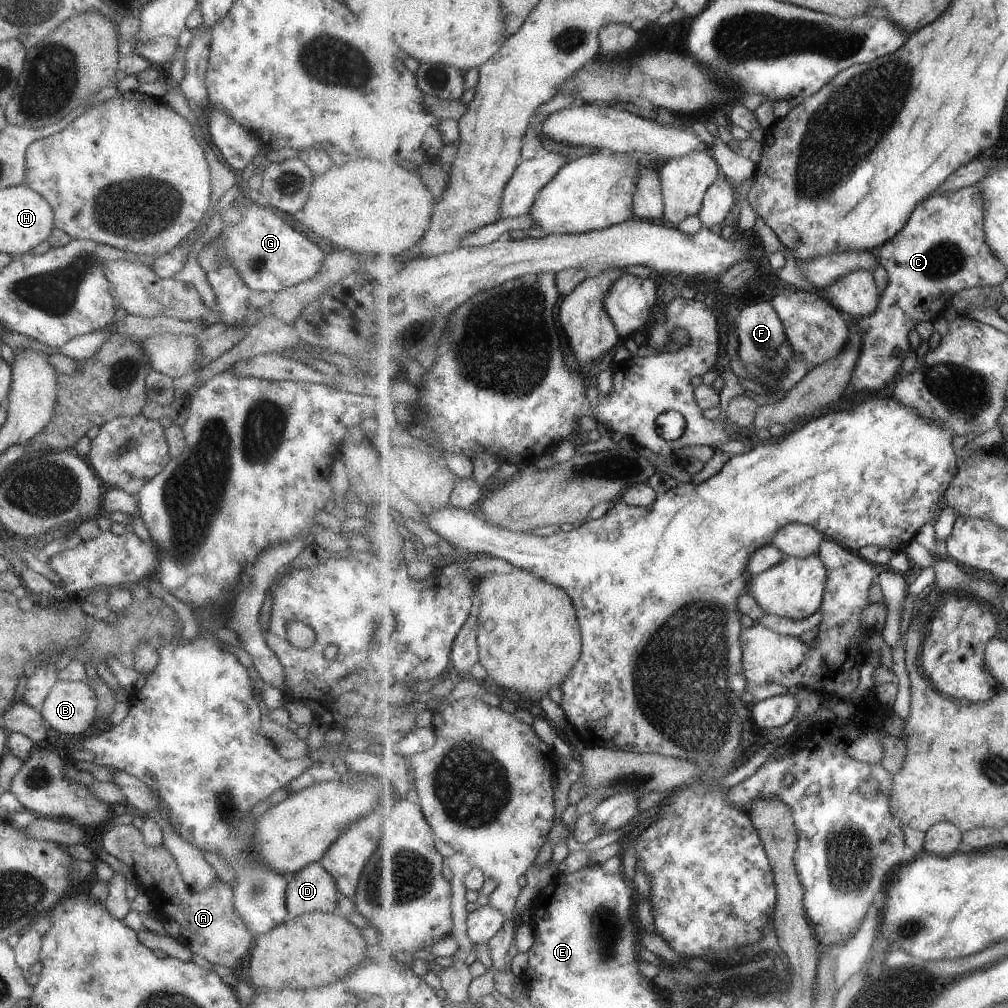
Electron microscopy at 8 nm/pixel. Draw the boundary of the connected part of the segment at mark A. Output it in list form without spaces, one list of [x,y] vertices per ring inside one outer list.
[[[131,824],[113,825],[98,834],[100,847],[128,866],[134,875],[137,888],[147,890],[150,906],[160,920],[171,918],[178,922],[179,934],[176,941],[191,954],[207,960],[209,964],[218,964],[231,968],[239,958],[247,955],[253,938],[244,927],[231,902],[232,891],[227,884],[216,879],[205,890],[196,891],[182,881],[179,869],[171,853],[162,845],[149,846],[141,838],[140,830]]]

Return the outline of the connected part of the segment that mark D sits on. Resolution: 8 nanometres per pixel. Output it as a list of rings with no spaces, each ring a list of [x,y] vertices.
[[[318,862],[292,873],[284,892],[287,918],[303,913],[336,912],[337,887],[333,877]]]

